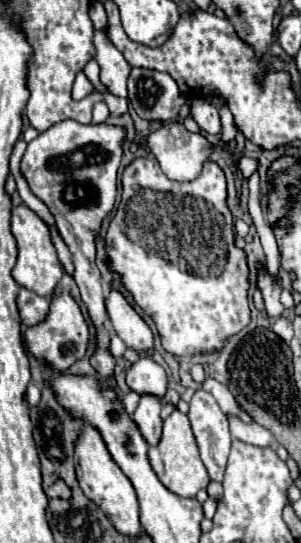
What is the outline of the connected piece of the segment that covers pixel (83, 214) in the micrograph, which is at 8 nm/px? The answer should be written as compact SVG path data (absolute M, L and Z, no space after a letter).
M61 121L57 125L53 125L51 129L47 129L45 133L41 133L39 137L35 137L23 157L21 157L21 173L23 177L27 179L31 191L35 197L39 197L51 211L51 215L55 217L55 223L57 223L57 229L59 229L59 235L63 237L63 241L67 243L67 247L71 249L71 255L73 255L73 265L75 265L75 273L73 273L73 279L79 287L79 293L81 293L81 299L87 307L87 313L95 325L95 355L91 355L91 365L93 369L105 379L105 387L113 389L117 393L117 397L121 399L119 395L119 389L117 389L117 381L113 377L113 369L115 369L115 359L111 355L111 349L109 349L109 329L105 327L105 319L107 319L107 309L105 309L105 293L103 293L103 287L101 287L101 275L99 275L99 269L95 265L95 237L101 229L101 221L109 215L109 211L113 209L115 205L115 195L117 195L117 169L121 165L121 143L125 141L125 131L121 127L115 127L115 125L107 125L107 123L101 123L101 125L81 125L81 123L75 123L75 121Z

